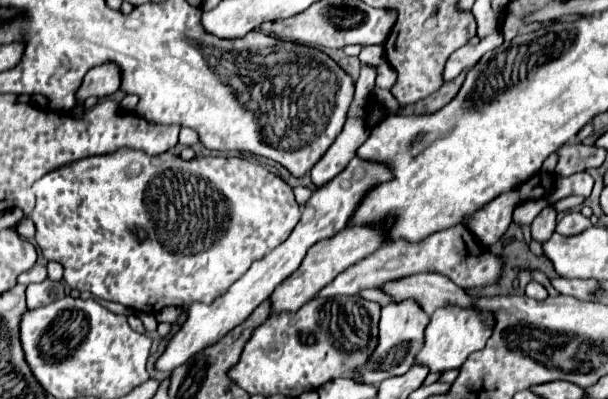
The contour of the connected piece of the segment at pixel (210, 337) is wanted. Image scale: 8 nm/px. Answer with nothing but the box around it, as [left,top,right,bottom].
[154,158,390,374]

